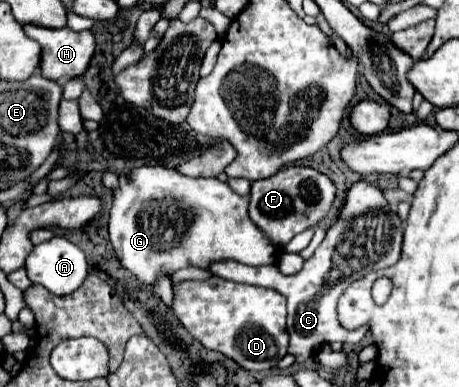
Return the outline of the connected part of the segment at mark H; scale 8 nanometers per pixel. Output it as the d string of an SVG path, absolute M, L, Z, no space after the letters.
M22 25L24 33L30 35L34 41L40 43L42 47L42 57L40 57L40 73L46 79L52 81L66 81L72 77L80 77L86 73L90 57L94 53L94 37L90 31L72 31L68 27L62 29L42 29L38 25Z

